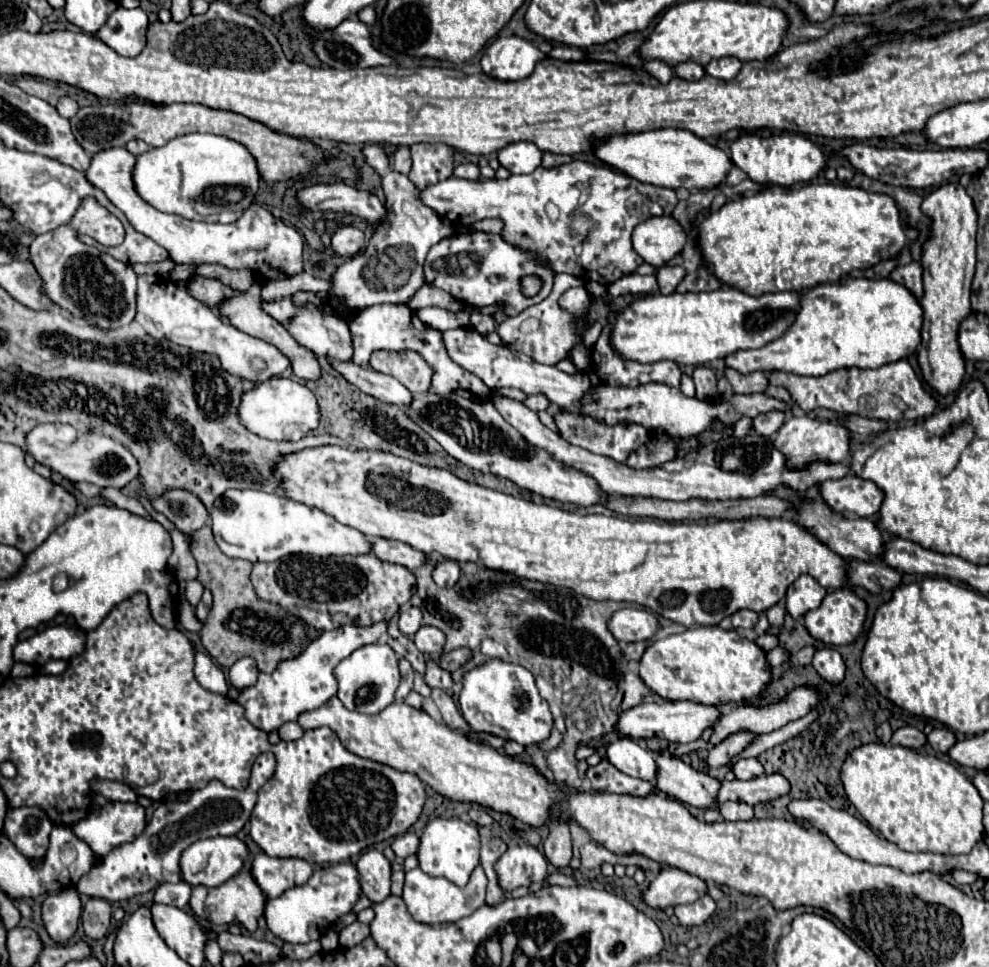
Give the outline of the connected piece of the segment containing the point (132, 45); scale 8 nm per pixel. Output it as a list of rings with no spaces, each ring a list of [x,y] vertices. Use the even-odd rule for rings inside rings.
[[[117,8],[111,14],[111,20],[107,20],[107,24],[97,32],[97,38],[101,38],[117,54],[135,58],[147,44],[147,28],[149,20],[141,8]]]

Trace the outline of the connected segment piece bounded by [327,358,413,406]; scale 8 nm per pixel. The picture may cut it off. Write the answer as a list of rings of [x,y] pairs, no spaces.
[[[327,358],[327,360],[333,366],[333,370],[337,370],[347,382],[351,382],[361,392],[365,392],[377,400],[397,404],[397,406],[407,406],[413,400],[411,392],[403,384],[399,384],[399,380],[395,380],[393,376],[375,372],[373,368],[357,366],[351,360],[349,362],[333,360],[333,358]]]

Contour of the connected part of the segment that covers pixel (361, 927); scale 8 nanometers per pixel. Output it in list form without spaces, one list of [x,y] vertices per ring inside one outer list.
[[[353,922],[349,926],[345,926],[341,932],[339,932],[339,944],[343,948],[353,948],[357,946],[359,942],[363,942],[367,936],[369,936],[369,926],[367,924],[361,924],[361,922]]]

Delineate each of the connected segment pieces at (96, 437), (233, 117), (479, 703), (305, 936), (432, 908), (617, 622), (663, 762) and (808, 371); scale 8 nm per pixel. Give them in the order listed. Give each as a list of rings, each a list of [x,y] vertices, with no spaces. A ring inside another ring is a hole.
[[[39,424],[25,438],[25,452],[33,456],[35,462],[51,468],[53,472],[65,476],[71,482],[91,482],[99,488],[123,488],[137,476],[137,460],[119,442],[105,434],[93,432],[89,428],[75,428],[71,424]]]
[[[127,102],[127,104],[95,104],[85,106],[79,110],[75,118],[71,118],[71,128],[75,140],[83,146],[87,154],[95,154],[99,150],[113,146],[125,146],[131,138],[141,138],[149,146],[165,146],[169,140],[191,134],[191,132],[209,132],[219,134],[225,138],[231,138],[239,144],[243,144],[249,154],[257,162],[257,172],[263,182],[279,182],[289,180],[295,174],[307,174],[313,166],[313,162],[319,162],[323,158],[323,150],[315,144],[303,144],[297,138],[291,138],[287,134],[279,134],[269,130],[267,126],[253,122],[245,116],[213,110],[201,104],[147,104],[147,102]]]
[[[489,660],[463,674],[459,708],[463,718],[475,732],[497,734],[505,740],[515,740],[523,746],[539,744],[549,736],[553,726],[553,716],[549,712],[547,702],[537,692],[533,674],[519,664],[503,660]]]
[[[339,862],[327,868],[317,868],[305,884],[289,888],[281,896],[267,900],[265,920],[269,930],[283,942],[307,944],[319,940],[321,934],[327,930],[327,924],[335,924],[341,916],[351,912],[361,896],[363,890],[355,864]]]
[[[477,866],[471,874],[471,880],[465,888],[455,886],[453,882],[449,882],[447,878],[435,878],[425,874],[421,868],[409,870],[405,874],[405,888],[403,888],[403,900],[411,912],[411,916],[415,916],[415,920],[423,922],[423,924],[439,924],[439,922],[455,922],[459,918],[471,916],[477,908],[481,908],[485,904],[485,888],[487,888],[487,878],[483,876],[483,868]]]
[[[623,608],[609,618],[607,628],[619,642],[639,642],[651,640],[659,626],[649,610]]]
[[[657,754],[657,778],[655,786],[689,806],[695,808],[717,808],[715,796],[719,790],[719,780],[693,770],[689,764],[685,764],[681,758],[671,754]]]
[[[845,278],[835,284],[817,284],[805,290],[801,296],[801,308],[793,324],[777,340],[765,344],[757,350],[739,350],[723,358],[727,368],[737,370],[739,374],[751,372],[791,372],[799,376],[825,376],[839,368],[879,368],[889,362],[897,362],[913,354],[921,342],[921,322],[923,310],[919,300],[907,292],[901,284],[895,284],[889,278],[867,280],[867,278]]]

